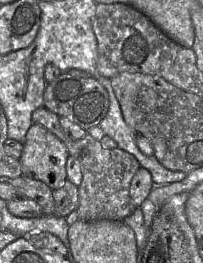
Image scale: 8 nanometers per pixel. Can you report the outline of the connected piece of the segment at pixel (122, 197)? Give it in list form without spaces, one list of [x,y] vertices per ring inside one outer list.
[[[45,107],[33,111],[32,121],[49,130],[66,146],[69,156],[78,159],[82,170],[82,181],[79,189],[79,204],[77,211],[82,221],[101,219],[119,220],[130,216],[136,209],[130,197],[130,184],[141,165],[130,153],[120,149],[104,148],[100,141],[86,134],[79,140],[72,140],[60,126],[59,116]]]

